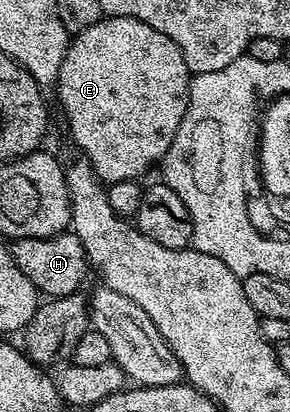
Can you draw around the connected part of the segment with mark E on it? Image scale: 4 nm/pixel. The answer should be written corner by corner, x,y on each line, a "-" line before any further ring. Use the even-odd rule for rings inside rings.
105,16
94,23
94,27
86,27
86,31
69,40
54,92
72,128
76,145
84,152
81,153
83,160
92,164
101,182
134,181
143,178
143,173
155,161
156,164
163,162
170,143
174,143
178,123
182,123
182,115
186,115
192,78
174,39
133,17

